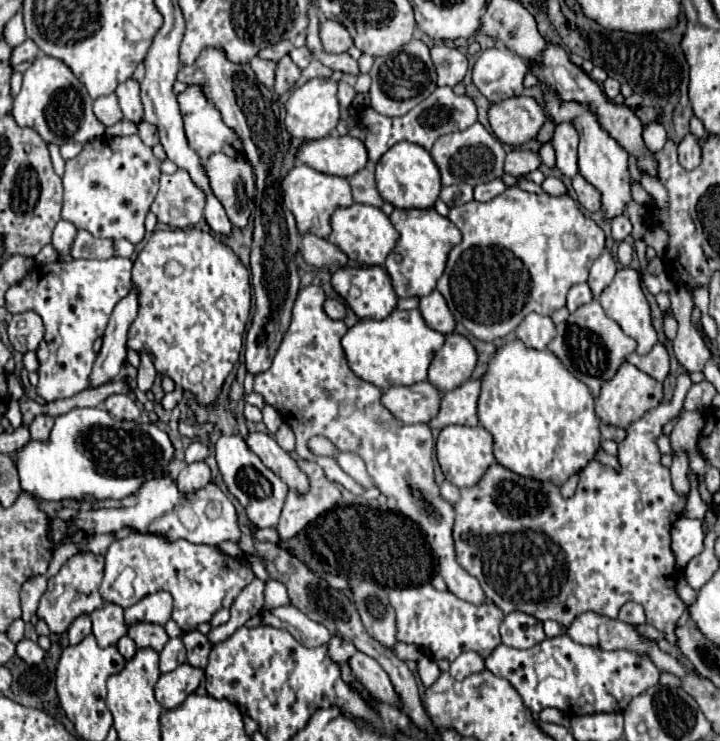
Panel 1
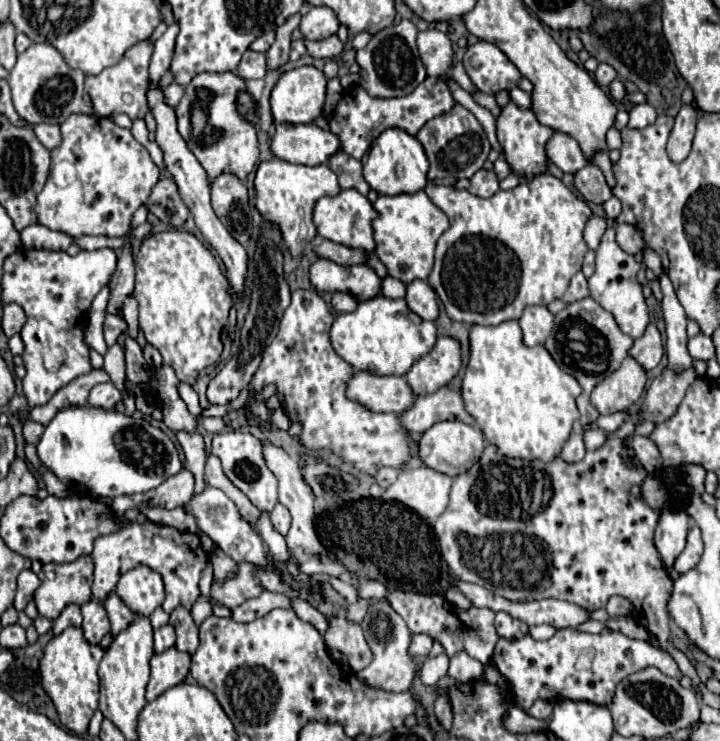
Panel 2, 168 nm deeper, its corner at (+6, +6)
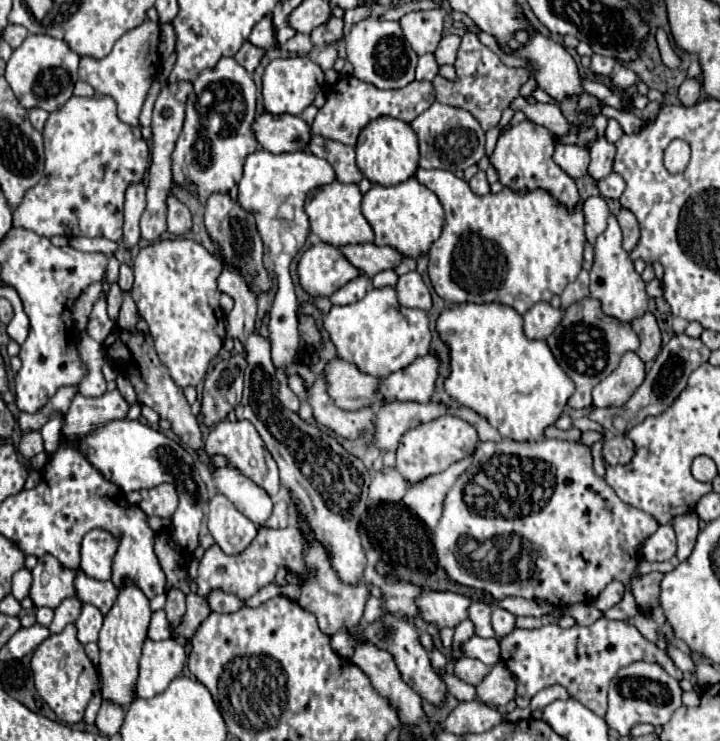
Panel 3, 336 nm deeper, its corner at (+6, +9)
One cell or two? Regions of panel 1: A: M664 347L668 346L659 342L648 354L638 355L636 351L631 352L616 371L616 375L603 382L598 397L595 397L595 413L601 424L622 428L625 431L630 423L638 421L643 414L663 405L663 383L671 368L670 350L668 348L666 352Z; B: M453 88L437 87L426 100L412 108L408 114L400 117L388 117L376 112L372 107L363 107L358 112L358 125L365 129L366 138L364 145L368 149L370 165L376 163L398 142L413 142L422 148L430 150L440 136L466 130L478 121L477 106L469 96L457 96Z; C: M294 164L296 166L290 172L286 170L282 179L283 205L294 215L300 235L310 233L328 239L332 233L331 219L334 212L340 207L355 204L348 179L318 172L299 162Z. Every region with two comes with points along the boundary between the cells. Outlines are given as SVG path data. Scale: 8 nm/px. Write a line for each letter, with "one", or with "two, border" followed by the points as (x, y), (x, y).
A: two, border (626, 361), (644, 371), (662, 383)
B: one
C: one

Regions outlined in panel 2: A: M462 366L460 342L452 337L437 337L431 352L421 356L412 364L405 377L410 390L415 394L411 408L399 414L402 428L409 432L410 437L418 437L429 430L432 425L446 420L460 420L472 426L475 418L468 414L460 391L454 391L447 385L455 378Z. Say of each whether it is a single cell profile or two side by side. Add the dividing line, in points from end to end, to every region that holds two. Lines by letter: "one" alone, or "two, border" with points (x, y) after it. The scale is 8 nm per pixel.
A: two, border (446, 387), (442, 386), (432, 393), (415, 396)

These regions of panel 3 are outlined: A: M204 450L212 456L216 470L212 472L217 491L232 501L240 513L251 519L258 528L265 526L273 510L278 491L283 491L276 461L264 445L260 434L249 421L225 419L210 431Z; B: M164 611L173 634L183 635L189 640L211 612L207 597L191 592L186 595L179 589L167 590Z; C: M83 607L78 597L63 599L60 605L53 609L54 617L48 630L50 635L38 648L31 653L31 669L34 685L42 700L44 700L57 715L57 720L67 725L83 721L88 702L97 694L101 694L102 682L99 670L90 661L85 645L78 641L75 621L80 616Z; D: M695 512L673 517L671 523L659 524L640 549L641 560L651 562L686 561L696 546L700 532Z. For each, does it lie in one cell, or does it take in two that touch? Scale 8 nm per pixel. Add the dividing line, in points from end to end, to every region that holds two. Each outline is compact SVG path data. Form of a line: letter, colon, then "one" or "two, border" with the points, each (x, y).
A: two, border (212, 456), (214, 454), (221, 455), (229, 466), (255, 482), (273, 499)
B: two, border (186, 595), (184, 600), (185, 610), (181, 622), (173, 628)
C: two, border (74, 624), (69, 623), (60, 632), (51, 634)
D: two, border (671, 523), (676, 537), (675, 558)

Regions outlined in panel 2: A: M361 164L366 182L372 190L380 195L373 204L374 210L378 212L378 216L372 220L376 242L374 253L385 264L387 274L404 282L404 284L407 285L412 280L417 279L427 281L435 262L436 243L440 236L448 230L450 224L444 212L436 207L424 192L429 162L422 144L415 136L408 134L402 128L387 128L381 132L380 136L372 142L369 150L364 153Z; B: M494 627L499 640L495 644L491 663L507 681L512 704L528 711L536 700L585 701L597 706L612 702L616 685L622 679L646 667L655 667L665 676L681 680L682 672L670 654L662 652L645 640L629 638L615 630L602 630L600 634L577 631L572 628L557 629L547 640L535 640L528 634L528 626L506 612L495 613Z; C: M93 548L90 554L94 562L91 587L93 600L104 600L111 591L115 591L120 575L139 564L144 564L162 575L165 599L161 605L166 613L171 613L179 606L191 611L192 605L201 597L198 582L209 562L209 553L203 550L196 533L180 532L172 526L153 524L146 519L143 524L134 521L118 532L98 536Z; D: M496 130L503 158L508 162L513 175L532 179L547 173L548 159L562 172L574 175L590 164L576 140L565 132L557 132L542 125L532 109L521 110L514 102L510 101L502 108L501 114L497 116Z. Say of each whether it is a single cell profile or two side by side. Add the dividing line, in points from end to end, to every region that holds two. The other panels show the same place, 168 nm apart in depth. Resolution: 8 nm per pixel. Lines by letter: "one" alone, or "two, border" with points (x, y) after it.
A: two, border (423, 189), (418, 189), (412, 193), (403, 191), (392, 195), (384, 193), (380, 195)
B: two, border (527, 634), (518, 639), (499, 638)
C: one
D: two, border (555, 131), (544, 147), (545, 153), (549, 158)

